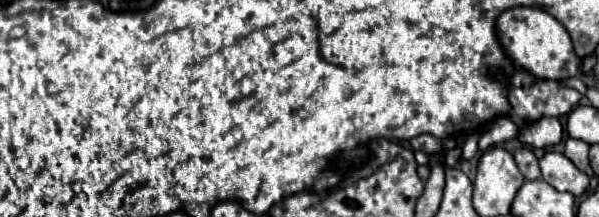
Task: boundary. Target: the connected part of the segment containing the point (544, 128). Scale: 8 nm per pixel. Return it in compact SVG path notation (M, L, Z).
M541 118L521 128L521 140L533 148L551 148L561 140L563 128L557 118Z

